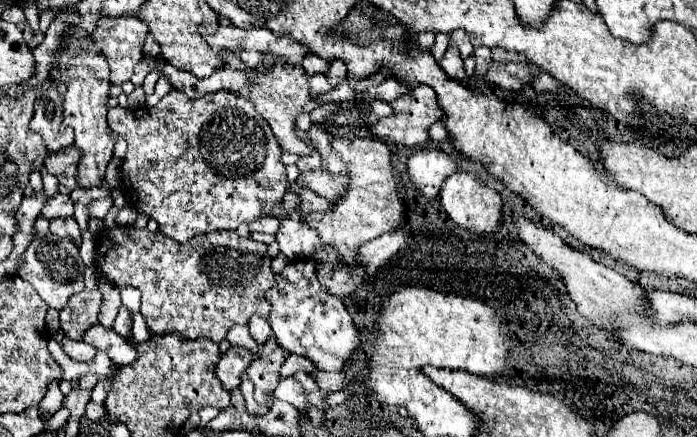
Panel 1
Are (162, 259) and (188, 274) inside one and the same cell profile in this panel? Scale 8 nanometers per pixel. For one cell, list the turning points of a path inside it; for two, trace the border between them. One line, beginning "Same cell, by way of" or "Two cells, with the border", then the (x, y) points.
Same cell, by way of (175, 267)

